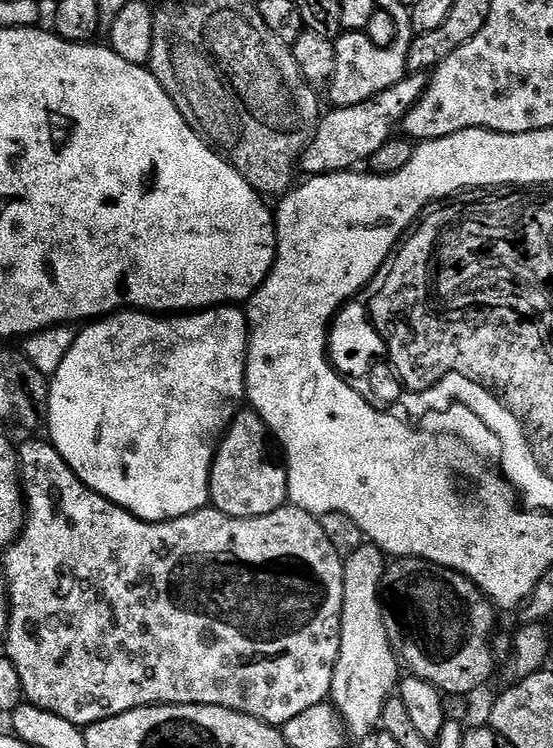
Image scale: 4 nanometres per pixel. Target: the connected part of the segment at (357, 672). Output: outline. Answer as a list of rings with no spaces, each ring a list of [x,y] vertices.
[[[365,542],[360,545],[358,550],[343,557],[343,561],[340,653],[338,654],[338,662],[334,666],[330,703],[340,715],[340,719],[344,721],[345,729],[372,728],[380,724],[382,710],[386,706],[386,702],[393,699],[402,679],[402,665],[390,646],[390,638],[386,634],[386,622],[382,618],[382,606],[380,605],[380,583],[384,577],[386,556],[375,544]]]

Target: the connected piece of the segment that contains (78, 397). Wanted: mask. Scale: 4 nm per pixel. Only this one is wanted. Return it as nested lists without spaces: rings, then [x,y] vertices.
[[[221,306],[218,308],[206,308],[197,310],[187,314],[157,314],[154,312],[141,312],[139,310],[121,310],[112,313],[110,316],[103,317],[98,320],[85,323],[83,327],[77,331],[76,341],[70,348],[62,360],[62,364],[58,366],[58,370],[50,376],[48,386],[48,414],[46,417],[46,433],[47,439],[58,450],[58,454],[62,454],[62,458],[76,472],[76,476],[83,482],[87,488],[92,488],[98,495],[105,496],[111,504],[116,504],[119,508],[125,508],[126,511],[132,512],[139,520],[150,520],[159,522],[161,520],[173,520],[174,518],[182,518],[186,514],[194,514],[200,508],[209,507],[208,487],[210,486],[210,474],[212,473],[212,463],[216,457],[216,449],[220,446],[220,441],[224,439],[224,434],[228,427],[232,424],[237,412],[241,411],[242,405],[246,400],[246,374],[248,373],[248,318],[245,309],[240,306]]]

